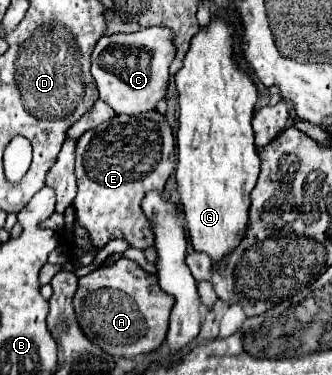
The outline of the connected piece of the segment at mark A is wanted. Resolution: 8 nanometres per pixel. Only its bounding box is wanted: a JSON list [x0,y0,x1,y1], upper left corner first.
[73,256,173,358]

